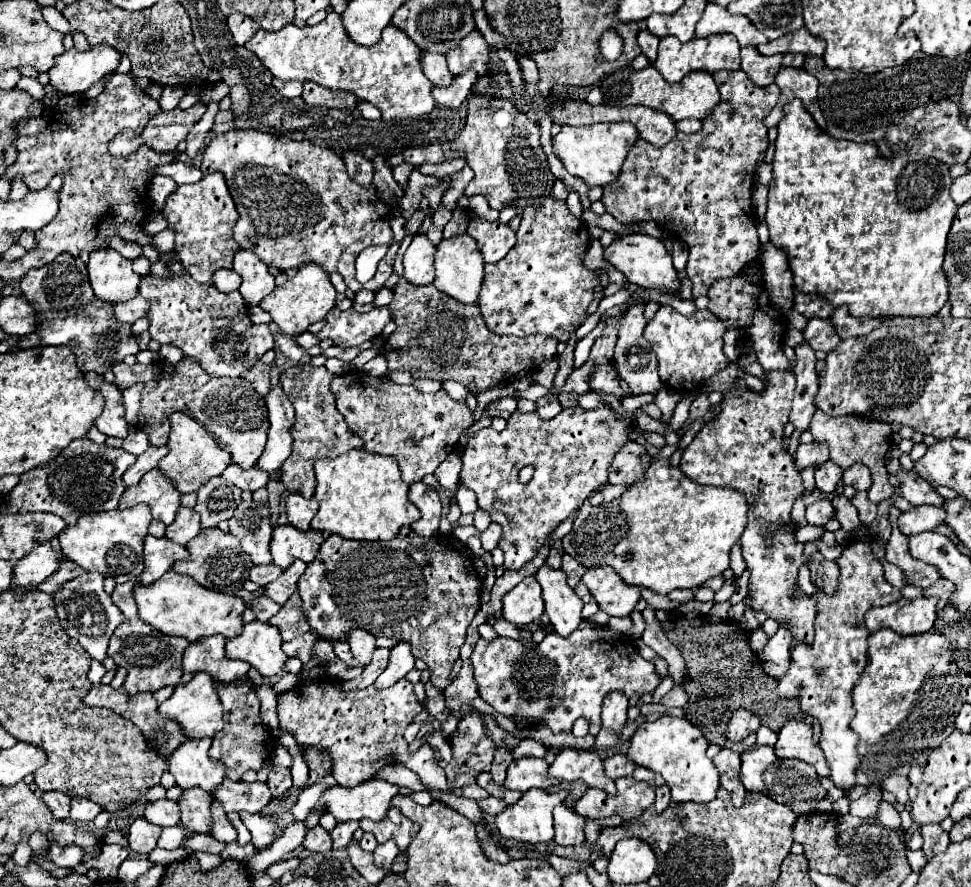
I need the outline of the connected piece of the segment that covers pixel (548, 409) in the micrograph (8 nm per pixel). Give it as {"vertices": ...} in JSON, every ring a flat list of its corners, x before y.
{"vertices":[[546,395,536,401,536,413,540,415,540,419,552,419,560,411,562,411,562,405,558,403,558,399,554,395]]}

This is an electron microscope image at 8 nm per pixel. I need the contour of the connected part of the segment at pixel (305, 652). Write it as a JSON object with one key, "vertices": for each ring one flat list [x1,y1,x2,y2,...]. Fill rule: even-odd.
{"vertices":[[312,631,304,633,304,635,298,635,296,639,292,641,286,641,282,645,284,653,290,655,290,657,298,657,302,663,308,663,310,657,312,657,312,647,314,647,314,641,316,641,316,635]]}

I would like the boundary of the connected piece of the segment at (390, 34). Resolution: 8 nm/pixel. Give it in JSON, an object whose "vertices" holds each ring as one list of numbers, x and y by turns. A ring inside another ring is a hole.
{"vertices":[[332,11,314,27,286,25,280,31,258,29,246,43,246,49,262,61,272,77,282,81,314,81,328,89,352,91,356,97,360,97,360,101,376,105,384,121,420,117,434,109,434,99,430,93,432,83,426,79,420,67,420,49,394,25,388,25,382,31,382,39,376,45,360,47,348,39,342,17]]}

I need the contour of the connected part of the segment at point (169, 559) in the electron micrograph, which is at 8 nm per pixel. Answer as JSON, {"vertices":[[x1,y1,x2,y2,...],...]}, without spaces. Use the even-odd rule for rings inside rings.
{"vertices":[[148,535,144,539,144,573,140,577,142,585,152,585,166,571,172,569,172,563,178,559,188,559,188,549,184,545,176,545,170,539,156,539]]}

